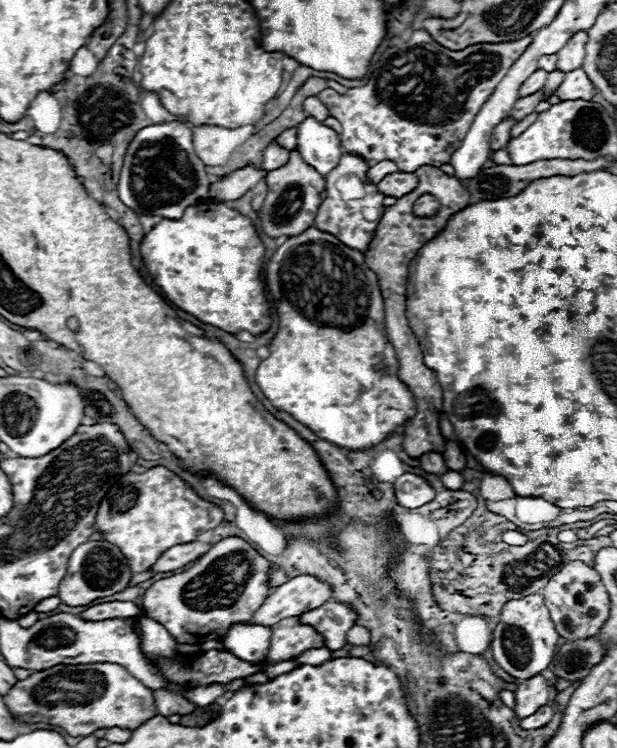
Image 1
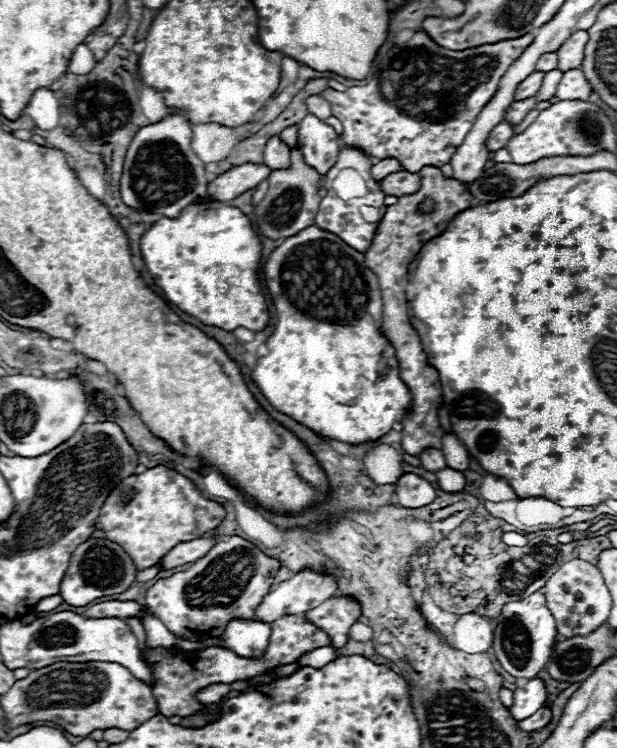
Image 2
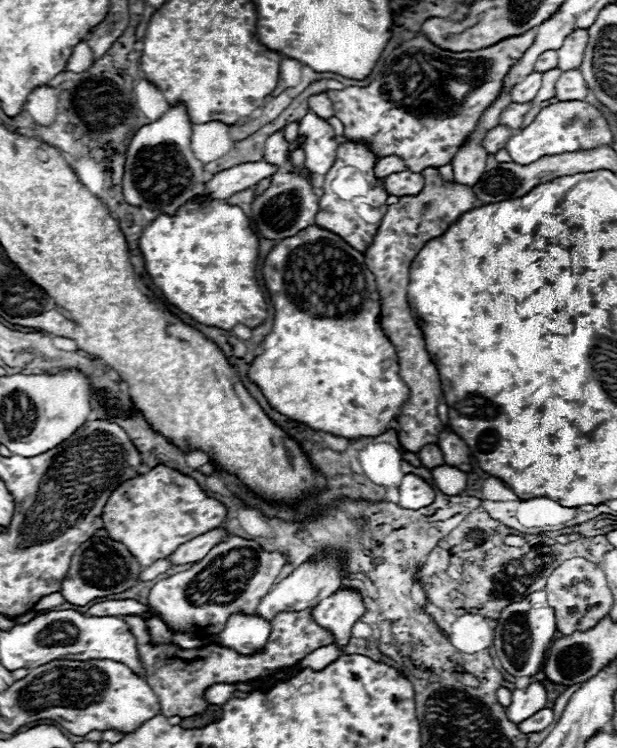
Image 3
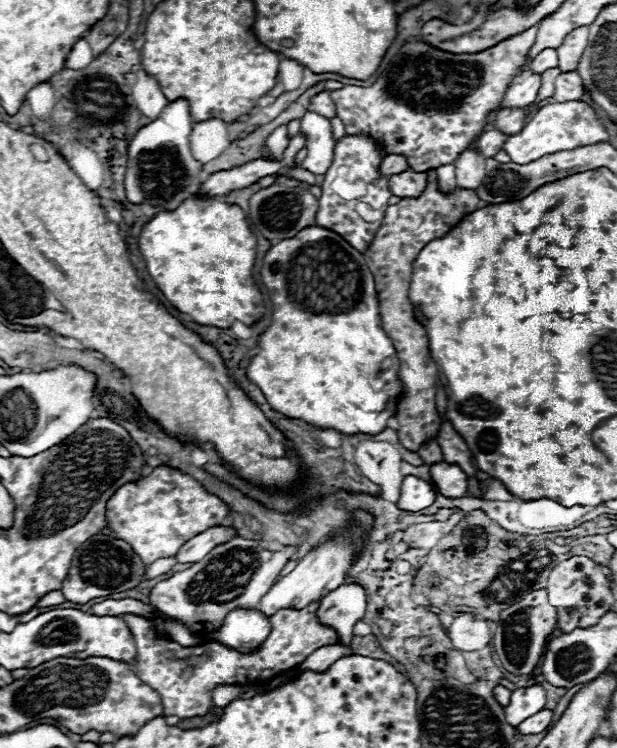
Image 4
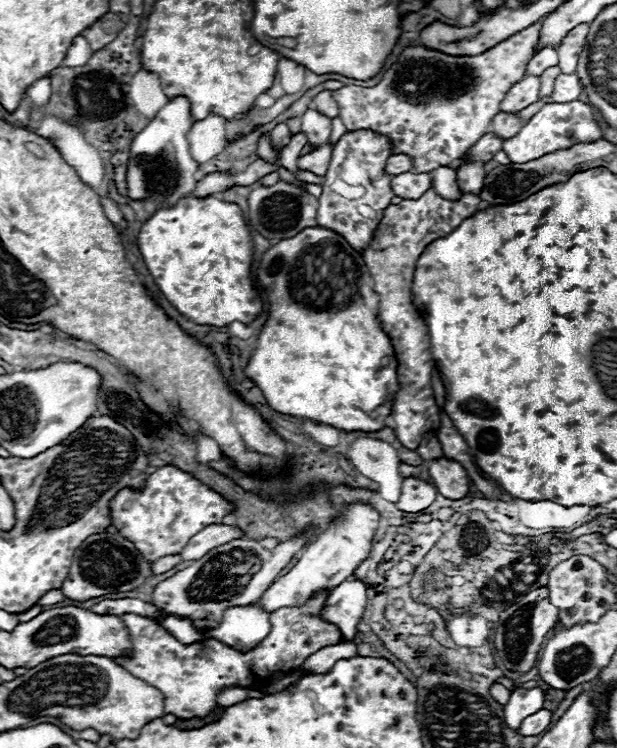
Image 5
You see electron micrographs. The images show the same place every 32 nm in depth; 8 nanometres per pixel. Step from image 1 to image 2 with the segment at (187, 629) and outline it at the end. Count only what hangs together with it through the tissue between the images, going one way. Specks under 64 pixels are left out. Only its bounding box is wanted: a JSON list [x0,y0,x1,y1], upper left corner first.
[146,536,280,638]

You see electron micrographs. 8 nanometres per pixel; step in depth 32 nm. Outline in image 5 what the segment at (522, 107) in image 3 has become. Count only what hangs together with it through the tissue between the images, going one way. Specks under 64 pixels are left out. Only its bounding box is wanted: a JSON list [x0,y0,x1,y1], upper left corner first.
[490,112,522,140]

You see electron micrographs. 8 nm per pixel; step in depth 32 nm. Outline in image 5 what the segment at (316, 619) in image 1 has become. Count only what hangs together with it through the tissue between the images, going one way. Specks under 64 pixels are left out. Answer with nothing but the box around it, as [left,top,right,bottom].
[322,580,366,640]

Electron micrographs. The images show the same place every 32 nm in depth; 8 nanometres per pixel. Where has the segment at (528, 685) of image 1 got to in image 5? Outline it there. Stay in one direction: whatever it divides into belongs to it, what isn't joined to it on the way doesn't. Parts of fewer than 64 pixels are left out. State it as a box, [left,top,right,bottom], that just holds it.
[504,688,544,732]

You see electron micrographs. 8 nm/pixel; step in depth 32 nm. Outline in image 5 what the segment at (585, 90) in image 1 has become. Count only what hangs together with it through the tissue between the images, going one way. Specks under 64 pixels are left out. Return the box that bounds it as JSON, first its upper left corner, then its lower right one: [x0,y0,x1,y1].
[550,74,582,102]

